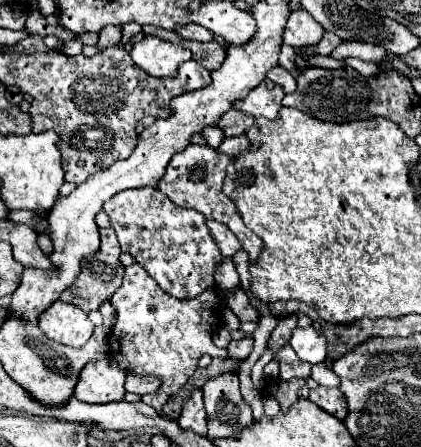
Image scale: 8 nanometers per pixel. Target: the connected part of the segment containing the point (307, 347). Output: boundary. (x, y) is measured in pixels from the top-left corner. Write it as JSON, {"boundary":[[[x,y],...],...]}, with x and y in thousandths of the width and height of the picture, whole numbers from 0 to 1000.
{"boundary":[[[743,729],[701,734],[691,747],[691,779],[705,787],[705,796],[720,810],[734,810],[734,814],[753,814],[777,801],[772,752],[753,743]]]}

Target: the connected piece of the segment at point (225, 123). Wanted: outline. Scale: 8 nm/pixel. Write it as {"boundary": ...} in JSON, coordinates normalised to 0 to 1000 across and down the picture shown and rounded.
{"boundary":[[[549,242],[544,251],[534,251],[534,255],[520,264],[515,286],[525,286],[534,304],[572,304],[572,300],[582,300],[582,291],[587,291],[596,277],[601,277],[601,260],[587,260],[587,255],[577,255],[577,251]]]}

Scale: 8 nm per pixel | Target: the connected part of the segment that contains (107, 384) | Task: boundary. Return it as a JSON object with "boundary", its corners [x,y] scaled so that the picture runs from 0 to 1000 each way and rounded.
{"boundary":[[[245,801],[245,805],[211,810],[192,828],[173,886],[211,904],[254,904],[254,899],[292,895],[297,846],[302,832],[287,832],[273,805]]]}

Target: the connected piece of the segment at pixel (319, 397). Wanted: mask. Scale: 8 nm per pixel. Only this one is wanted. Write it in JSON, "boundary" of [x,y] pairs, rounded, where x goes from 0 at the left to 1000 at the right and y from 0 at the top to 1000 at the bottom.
{"boundary":[[[753,864],[748,872],[739,872],[734,895],[748,899],[758,913],[767,913],[772,922],[781,922],[786,931],[819,940],[824,931],[824,913],[819,913],[819,886],[805,868],[772,868],[772,864]]]}

